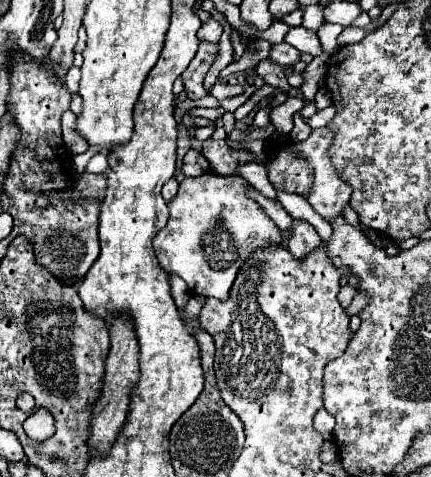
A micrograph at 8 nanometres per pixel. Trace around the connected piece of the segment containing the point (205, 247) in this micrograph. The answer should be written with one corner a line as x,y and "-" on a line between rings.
204,173
200,177
186,177
180,183
180,189
172,201
168,201
170,207
170,219
164,229
154,237
154,251
164,271
180,275
190,293
202,295
202,297
216,297
220,301
226,301
232,289
232,283
236,279
238,269
248,259
252,251
258,247
264,247
268,243
282,241
282,231
274,225
274,221
262,211
262,207
244,195
244,189
248,187
248,181
242,177
220,177
214,173

